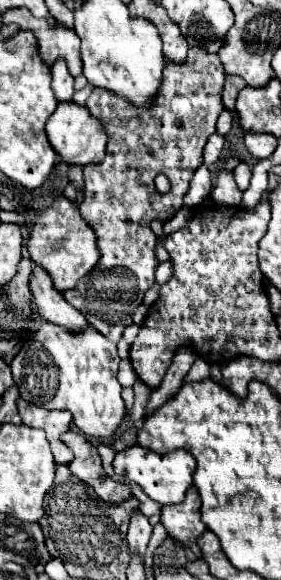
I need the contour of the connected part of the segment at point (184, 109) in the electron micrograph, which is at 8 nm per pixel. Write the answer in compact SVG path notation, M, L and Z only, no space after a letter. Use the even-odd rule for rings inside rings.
M194 45L180 65L164 59L162 83L152 107L134 107L114 91L92 91L86 101L88 109L108 129L106 157L102 163L88 163L84 167L84 197L78 205L88 225L96 229L102 257L96 269L80 279L74 289L66 291L64 297L112 343L118 343L124 329L132 325L136 307L142 303L146 289L154 285L158 259L151 221L164 222L182 207L190 179L196 167L202 165L206 139L216 131L218 115L224 109L224 79L226 73L218 53L208 53L206 47ZM158 173L170 179L171 189L166 195L154 187Z

